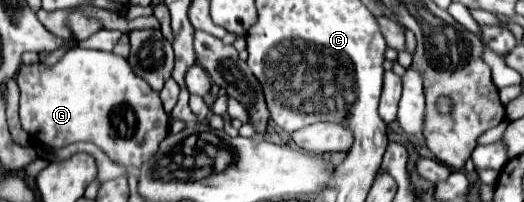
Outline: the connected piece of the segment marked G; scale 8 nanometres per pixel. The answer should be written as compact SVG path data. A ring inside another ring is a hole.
M74 47L54 65L22 65L18 87L22 129L50 149L90 141L114 163L140 169L168 135L170 117L160 105L158 93L132 73L124 57L114 53Z

